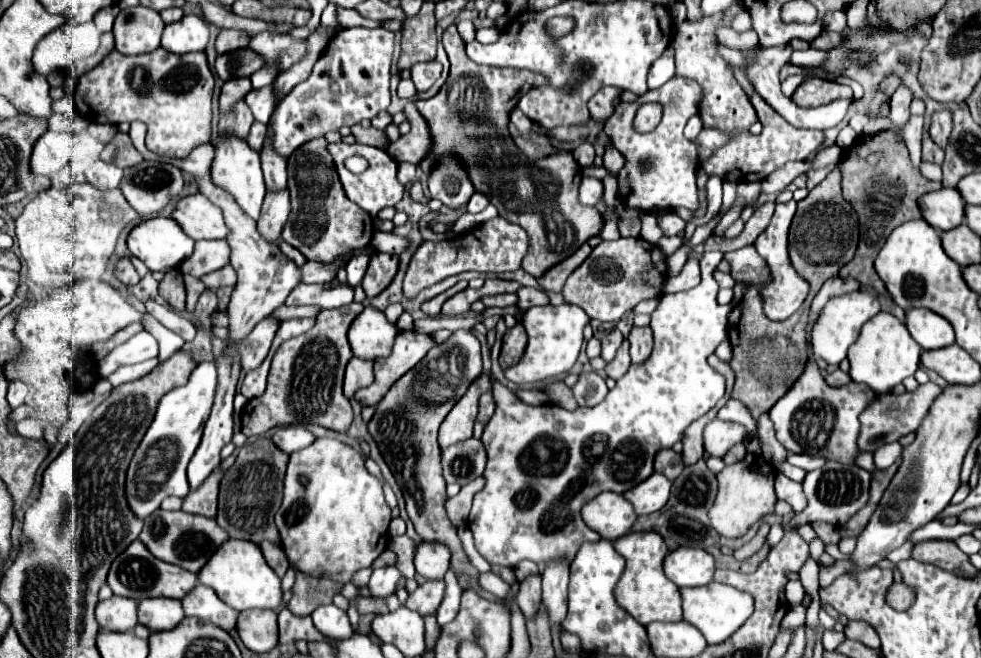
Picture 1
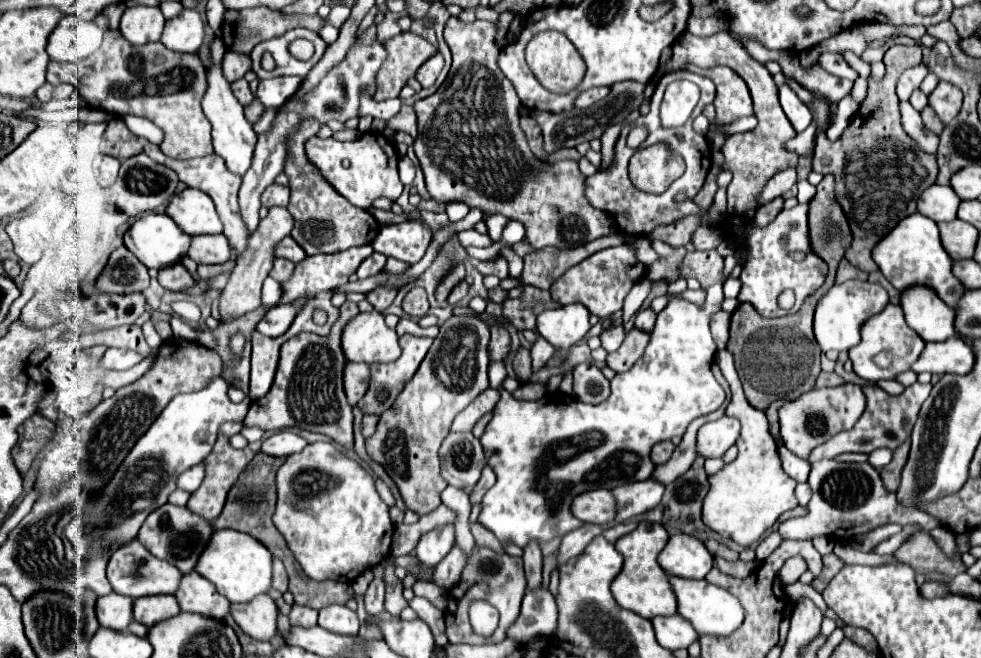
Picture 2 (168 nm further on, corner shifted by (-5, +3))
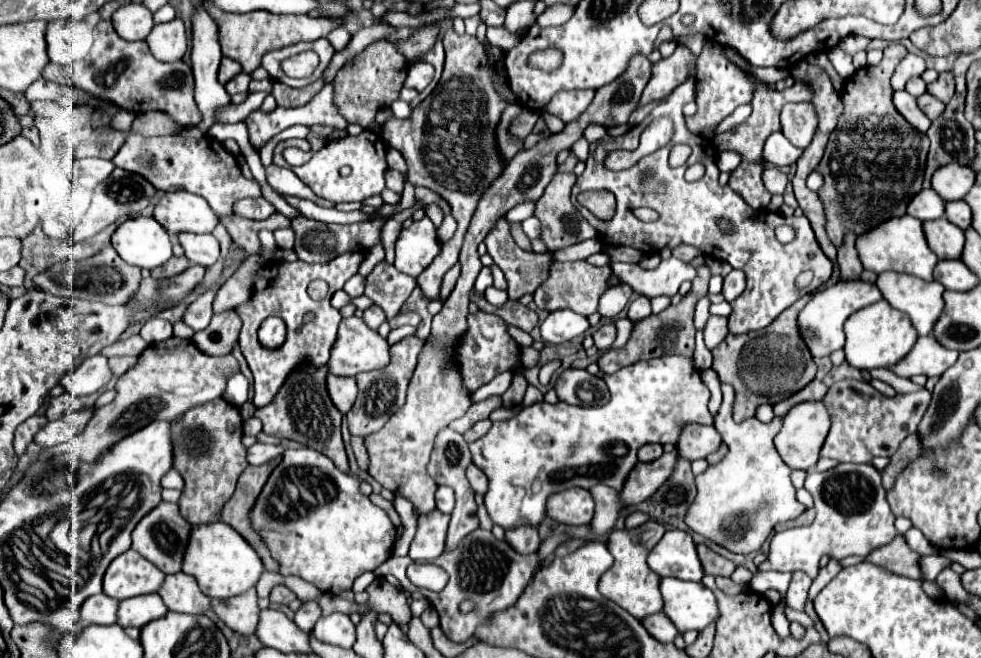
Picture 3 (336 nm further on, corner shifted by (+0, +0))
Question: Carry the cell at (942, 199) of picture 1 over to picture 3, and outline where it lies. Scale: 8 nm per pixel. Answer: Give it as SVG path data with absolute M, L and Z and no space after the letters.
M933 189L919 191L919 195L915 195L915 199L911 199L907 207L907 215L917 217L921 221L939 219L943 217L943 213L945 213L945 201Z

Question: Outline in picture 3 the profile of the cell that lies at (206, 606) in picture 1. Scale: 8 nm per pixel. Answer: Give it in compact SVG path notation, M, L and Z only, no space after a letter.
M183 571L165 575L159 595L161 595L163 603L169 607L169 611L175 611L175 613L199 615L209 609L209 597L201 593L195 577L183 573Z

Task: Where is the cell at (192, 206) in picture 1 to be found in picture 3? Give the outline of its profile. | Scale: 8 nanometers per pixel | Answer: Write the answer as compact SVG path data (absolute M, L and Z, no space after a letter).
M183 189L165 193L155 205L153 217L165 227L169 235L177 235L183 231L211 233L219 223L203 197Z

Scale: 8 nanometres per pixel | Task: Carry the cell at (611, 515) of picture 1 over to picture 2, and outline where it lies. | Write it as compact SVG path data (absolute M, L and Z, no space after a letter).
M590 490L574 498L572 504L574 516L586 524L610 524L616 520L618 504L612 496L612 490Z

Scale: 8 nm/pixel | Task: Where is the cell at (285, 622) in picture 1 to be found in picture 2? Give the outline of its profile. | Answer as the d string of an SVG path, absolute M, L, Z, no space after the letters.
M294 604L292 610L290 610L290 614L288 614L288 618L290 618L290 624L292 624L292 626L312 628L312 626L316 626L318 612L312 610L312 608L306 608L306 606L298 606L298 604Z

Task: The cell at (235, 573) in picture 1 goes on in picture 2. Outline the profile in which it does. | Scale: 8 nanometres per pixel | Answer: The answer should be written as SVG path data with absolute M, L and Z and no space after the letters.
M216 530L196 564L196 572L210 580L230 602L248 602L272 588L272 552L256 538L236 530Z

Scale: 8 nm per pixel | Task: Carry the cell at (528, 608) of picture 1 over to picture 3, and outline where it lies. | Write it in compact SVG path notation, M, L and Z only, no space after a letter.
M515 527L511 531L505 531L505 541L517 551L517 553L535 553L541 545L537 527Z

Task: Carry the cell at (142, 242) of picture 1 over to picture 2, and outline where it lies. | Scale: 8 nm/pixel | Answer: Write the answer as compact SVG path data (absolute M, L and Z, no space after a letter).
M148 214L136 220L124 234L124 244L146 268L168 268L180 262L192 238L164 214Z

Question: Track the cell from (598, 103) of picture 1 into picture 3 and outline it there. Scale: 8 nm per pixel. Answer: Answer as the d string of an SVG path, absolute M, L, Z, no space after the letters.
M587 89L587 91L561 91L559 95L555 95L555 99L551 99L551 103L547 103L547 107L543 111L559 117L567 125L567 123L573 123L575 119L579 119L579 115L593 101L593 95L595 95L595 91L591 91L591 89Z

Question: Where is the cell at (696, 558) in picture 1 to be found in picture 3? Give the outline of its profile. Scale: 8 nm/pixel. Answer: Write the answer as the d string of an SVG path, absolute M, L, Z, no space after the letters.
M671 529L661 537L649 553L647 563L659 577L677 577L685 581L701 581L703 577L695 543L689 533L679 529Z

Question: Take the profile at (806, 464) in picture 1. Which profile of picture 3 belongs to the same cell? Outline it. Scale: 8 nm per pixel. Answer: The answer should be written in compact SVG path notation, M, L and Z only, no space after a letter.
M843 379L829 387L823 403L827 403L831 411L831 429L823 443L821 457L829 457L839 463L871 463L873 457L891 457L901 441L917 431L917 425L931 403L931 393L925 389L885 397L867 381Z

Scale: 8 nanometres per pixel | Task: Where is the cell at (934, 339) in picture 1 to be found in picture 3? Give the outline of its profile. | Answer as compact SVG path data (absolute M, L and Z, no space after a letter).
M887 271L877 277L875 285L891 307L905 311L911 317L919 335L931 335L931 329L945 305L945 289L941 283L927 283L923 279L915 279L913 275L895 275L893 271Z

